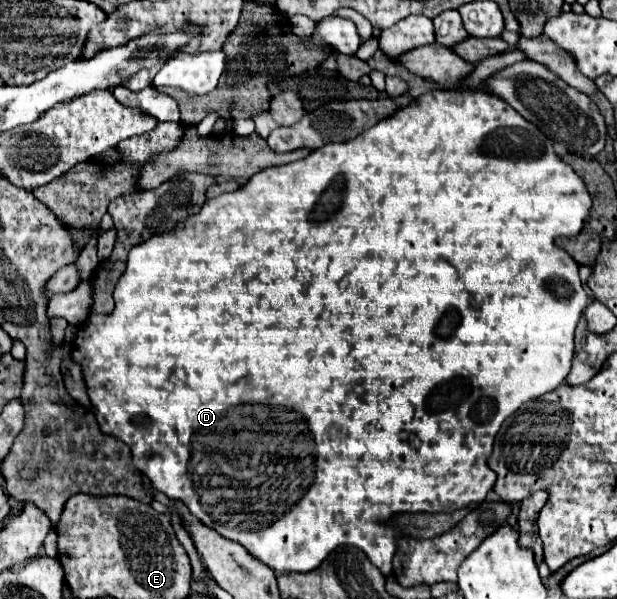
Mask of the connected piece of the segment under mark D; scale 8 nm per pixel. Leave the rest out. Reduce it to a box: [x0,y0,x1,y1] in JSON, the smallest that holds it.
[77,90,593,576]

